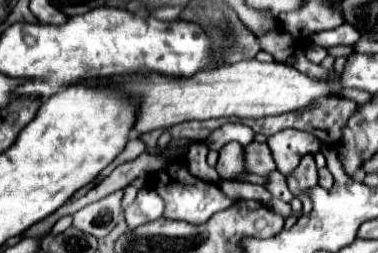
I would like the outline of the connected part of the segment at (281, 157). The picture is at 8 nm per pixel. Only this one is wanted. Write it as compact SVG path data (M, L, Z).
M282 130L268 138L268 146L282 174L290 174L304 154L320 152L322 144L316 142L314 134L300 130Z

